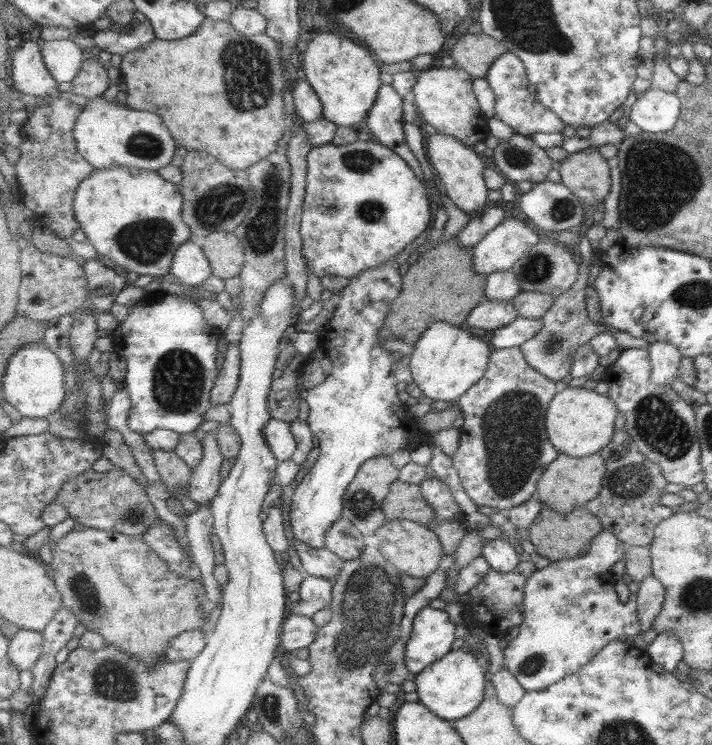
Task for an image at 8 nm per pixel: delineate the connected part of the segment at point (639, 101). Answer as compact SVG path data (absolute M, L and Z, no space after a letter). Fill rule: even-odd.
M650 86L634 98L629 119L645 132L669 132L679 122L681 99L675 92Z

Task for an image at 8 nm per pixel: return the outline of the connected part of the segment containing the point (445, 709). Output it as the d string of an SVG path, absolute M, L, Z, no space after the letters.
M468 648L452 649L446 657L429 665L423 673L416 675L416 691L419 702L434 714L449 722L474 713L486 698L486 665Z

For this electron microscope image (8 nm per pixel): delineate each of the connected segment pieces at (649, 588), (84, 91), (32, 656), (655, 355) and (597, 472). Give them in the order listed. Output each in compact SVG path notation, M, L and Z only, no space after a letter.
M653 574L643 579L639 592L635 595L638 599L639 619L641 619L641 633L655 630L653 621L659 616L665 602L666 590L663 583Z
M93 57L90 60L85 59L81 72L72 82L71 90L90 100L101 97L109 85L109 74L107 74L106 67Z
M19 628L11 640L9 657L22 670L33 670L43 654L43 642L46 642L42 632Z
M655 342L648 349L652 360L651 384L671 385L671 381L679 377L679 347L669 342Z
M561 453L559 458L547 467L543 478L538 483L536 497L545 503L545 508L569 513L585 507L590 500L599 496L607 474L607 463L601 453L586 457L574 457Z

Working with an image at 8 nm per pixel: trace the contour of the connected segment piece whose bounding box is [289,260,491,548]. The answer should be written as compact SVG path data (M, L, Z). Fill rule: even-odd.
M387 260L380 266L375 266L351 279L350 283L340 292L339 303L332 312L332 316L324 326L324 332L331 340L327 348L328 356L332 362L332 372L329 379L323 384L315 386L315 389L303 392L304 400L309 406L309 417L306 420L313 434L318 438L319 454L315 465L310 469L310 473L305 476L300 484L294 488L294 494L290 505L290 523L297 538L307 545L315 548L326 548L325 537L331 525L343 516L343 499L348 491L349 485L354 482L359 469L362 468L366 460L377 456L390 457L397 450L415 450L419 446L428 446L432 451L432 458L429 467L434 471L434 475L443 480L451 487L453 496L460 506L459 518L469 527L481 527L491 524L491 519L487 514L479 512L477 503L465 491L457 470L453 466L453 458L447 456L439 446L433 444L430 434L419 427L417 418L408 411L408 406L401 402L399 398L399 388L401 384L397 382L393 375L397 360L393 358L390 350L382 346L384 342L381 338L381 330L387 328L387 316L391 308L401 295L404 288L404 269L397 264L397 260Z

